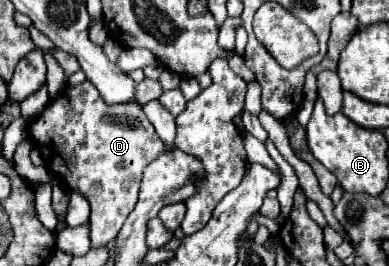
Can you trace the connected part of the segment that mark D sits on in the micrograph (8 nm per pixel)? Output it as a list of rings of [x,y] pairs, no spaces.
[[[88,80],[80,86],[64,88],[56,100],[48,102],[44,112],[30,122],[28,134],[50,172],[70,188],[80,190],[90,202],[90,240],[96,248],[110,244],[132,212],[144,166],[158,154],[172,150],[158,138],[140,104],[108,106]]]

